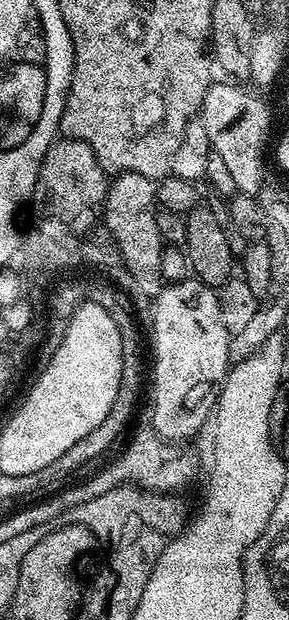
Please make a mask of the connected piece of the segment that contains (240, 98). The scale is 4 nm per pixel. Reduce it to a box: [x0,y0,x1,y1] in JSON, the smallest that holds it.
[200,81,270,196]

